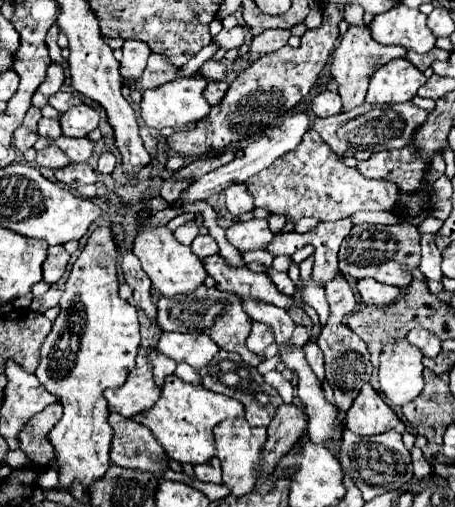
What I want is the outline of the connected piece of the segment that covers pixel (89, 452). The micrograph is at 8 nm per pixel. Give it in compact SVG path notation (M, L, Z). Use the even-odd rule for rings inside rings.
M97 227L81 255L77 257L69 279L65 283L65 295L61 297L61 313L53 321L51 333L41 345L39 367L35 375L49 393L57 395L63 405L61 421L51 429L49 441L55 445L57 471L61 489L69 489L73 479L81 479L87 489L89 483L105 475L109 461L109 447L113 429L107 423L109 409L103 397L105 389L117 389L135 367L135 355L139 347L139 319L137 309L129 301L119 297L119 247L111 227ZM71 333L79 335L79 351L71 361L67 339Z

